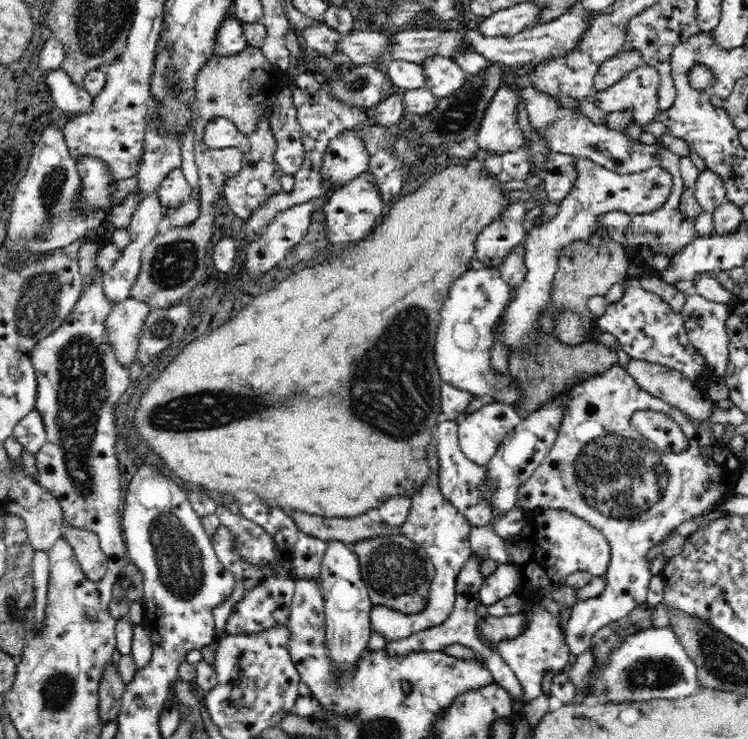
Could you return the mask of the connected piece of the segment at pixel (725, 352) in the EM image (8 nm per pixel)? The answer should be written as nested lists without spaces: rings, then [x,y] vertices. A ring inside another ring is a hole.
[[[691,292],[686,295],[686,303],[681,312],[684,327],[687,330],[686,336],[690,344],[704,357],[705,365],[715,379],[722,378],[725,375],[729,363],[728,336],[725,326],[727,314],[731,308],[731,305],[714,303]]]

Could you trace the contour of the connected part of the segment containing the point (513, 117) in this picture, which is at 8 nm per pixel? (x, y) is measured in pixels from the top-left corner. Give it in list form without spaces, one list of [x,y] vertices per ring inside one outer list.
[[[502,85],[495,92],[477,130],[478,148],[502,156],[524,144],[524,133],[518,127],[518,104],[518,93],[511,85]]]

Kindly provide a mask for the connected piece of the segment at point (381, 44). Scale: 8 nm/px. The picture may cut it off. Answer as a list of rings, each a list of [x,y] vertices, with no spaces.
[[[354,28],[341,35],[336,43],[336,51],[350,57],[352,65],[374,64],[388,56],[389,38],[378,30]]]

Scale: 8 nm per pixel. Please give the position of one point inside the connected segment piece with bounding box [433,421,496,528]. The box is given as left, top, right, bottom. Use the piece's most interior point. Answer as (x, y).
(464, 483)

